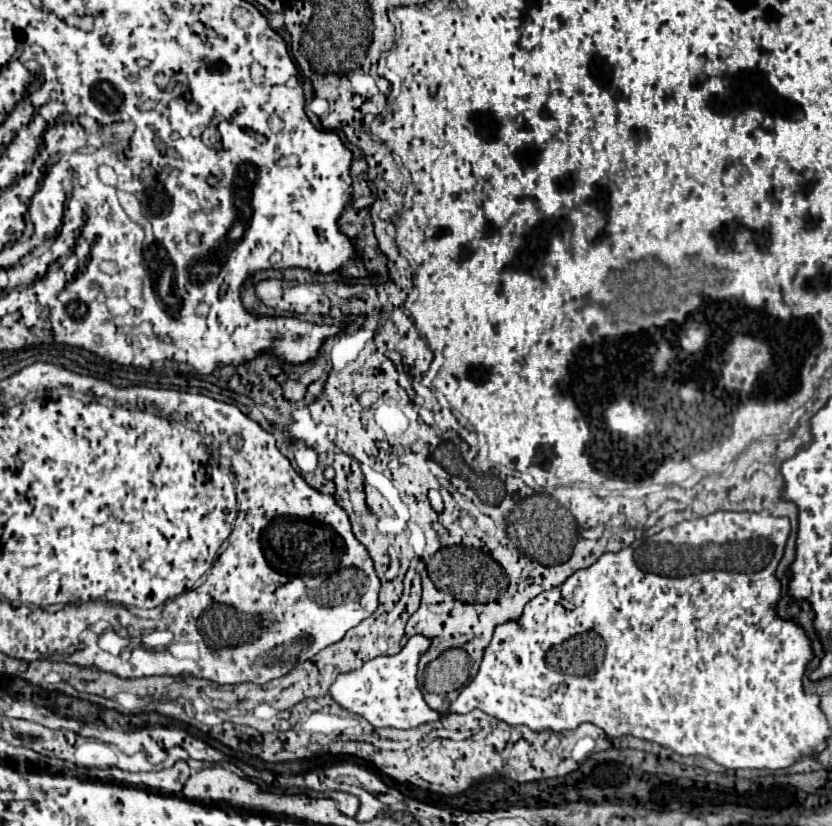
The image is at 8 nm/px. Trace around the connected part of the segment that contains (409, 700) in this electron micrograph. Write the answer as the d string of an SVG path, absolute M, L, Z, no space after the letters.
M414 635L396 655L376 657L362 665L358 671L350 671L338 675L334 685L330 687L332 699L344 709L366 717L374 727L394 727L394 729L412 729L422 723L438 721L438 711L430 709L424 701L422 691L418 689L418 661L420 655L432 647L432 637Z

